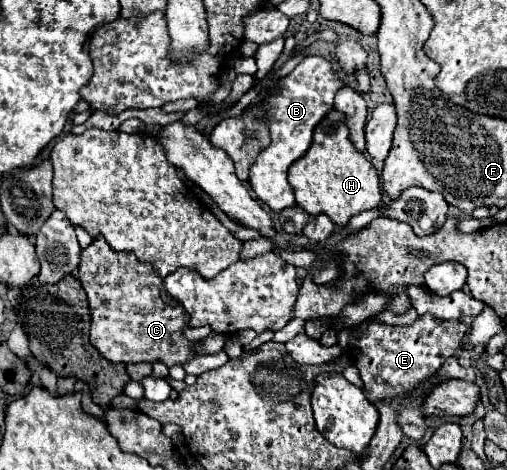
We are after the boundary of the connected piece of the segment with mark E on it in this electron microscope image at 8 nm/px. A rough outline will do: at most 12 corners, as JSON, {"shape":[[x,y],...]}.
{"shape":[[419,316],[411,326],[371,318],[347,352],[371,404],[401,396],[409,440],[427,426],[435,378],[465,344],[463,320]]}

